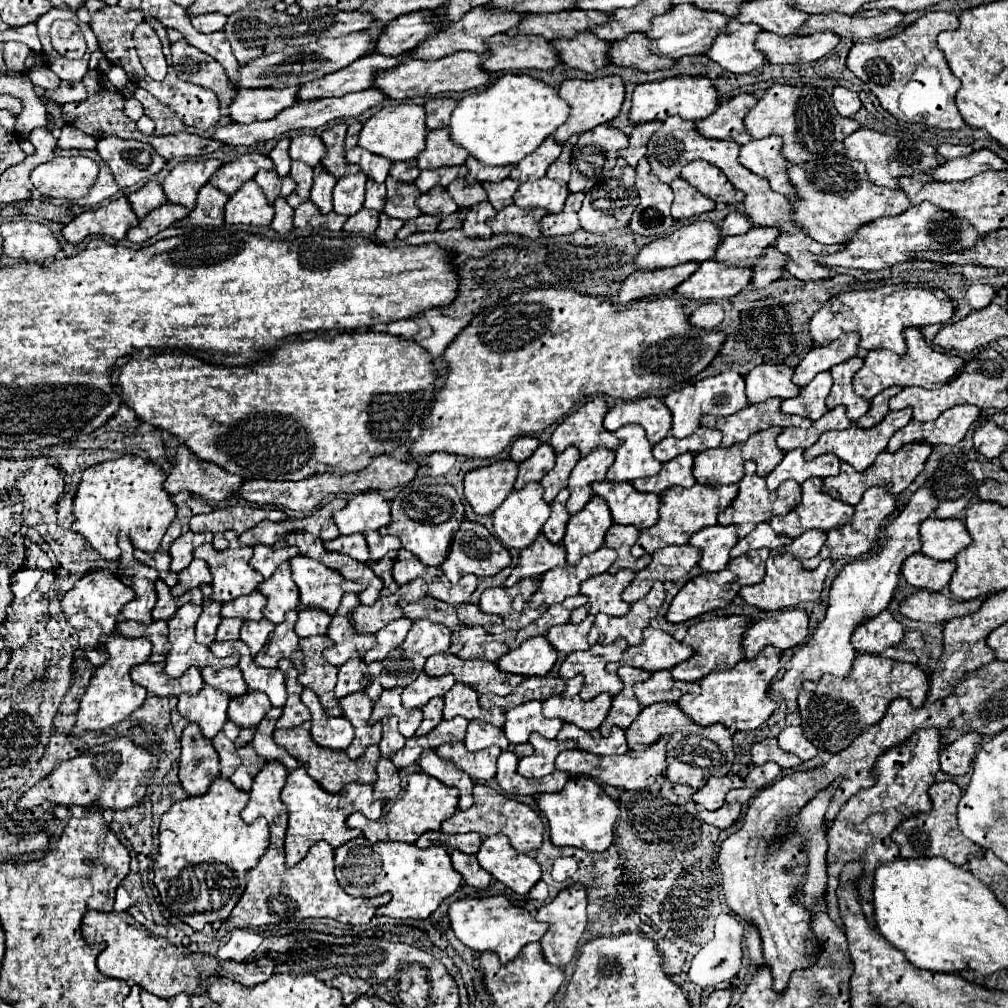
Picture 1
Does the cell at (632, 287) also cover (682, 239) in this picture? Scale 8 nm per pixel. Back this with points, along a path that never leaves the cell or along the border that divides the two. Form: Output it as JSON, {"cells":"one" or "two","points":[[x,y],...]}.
{"cells":"two","points":[[636,271],[665,269],[668,267],[675,267],[680,263],[689,263],[690,261],[700,263]]}

